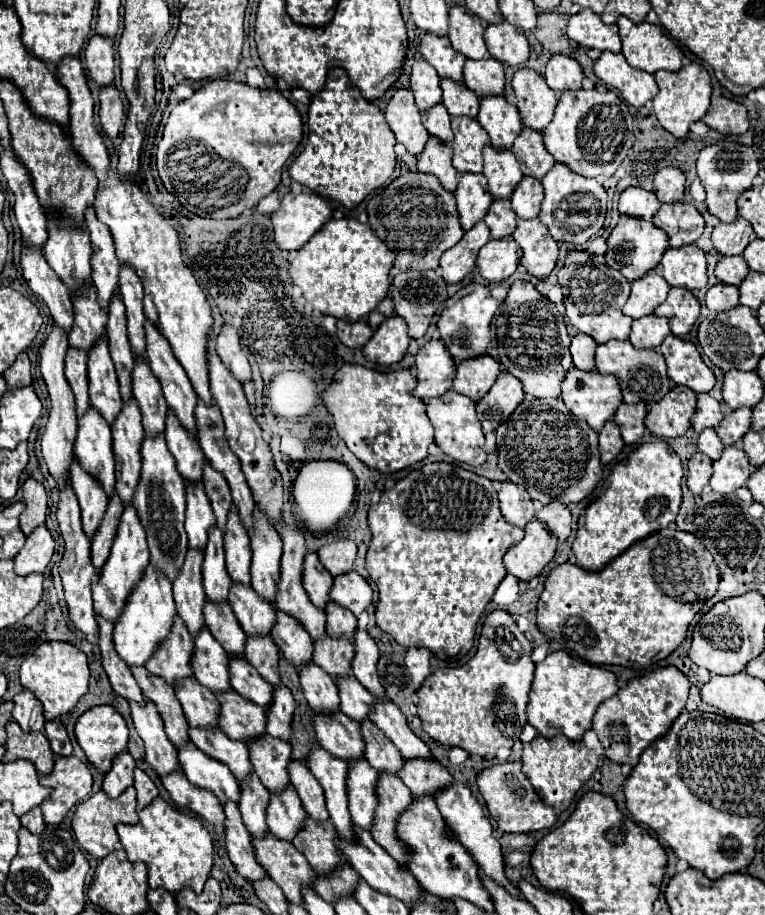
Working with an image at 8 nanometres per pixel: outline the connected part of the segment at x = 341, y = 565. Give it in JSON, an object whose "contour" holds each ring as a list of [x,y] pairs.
{"contour":[[[339,539],[339,541],[323,545],[317,553],[319,553],[319,559],[325,565],[325,569],[333,577],[337,577],[337,575],[351,571],[353,561],[355,561],[355,553],[357,553],[357,545],[355,545],[355,541]]]}

